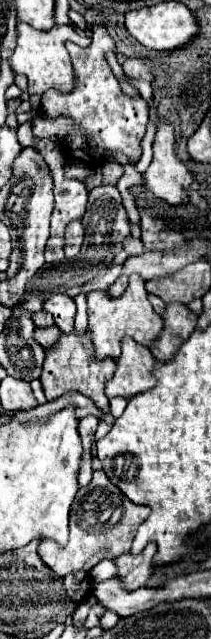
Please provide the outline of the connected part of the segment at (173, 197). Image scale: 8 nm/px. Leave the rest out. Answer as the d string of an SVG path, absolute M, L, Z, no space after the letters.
M160 118L158 122L154 158L142 178L146 188L168 204L180 204L188 200L188 186L194 182L194 176L176 156L174 126L168 118Z

